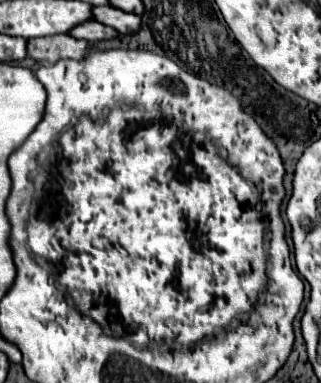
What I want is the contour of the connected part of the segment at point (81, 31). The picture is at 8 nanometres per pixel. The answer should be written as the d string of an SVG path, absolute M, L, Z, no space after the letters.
M88 20L84 24L78 24L74 30L70 30L70 36L74 38L84 38L90 42L100 42L100 40L112 40L118 36L118 32L106 24L100 24L98 20Z

